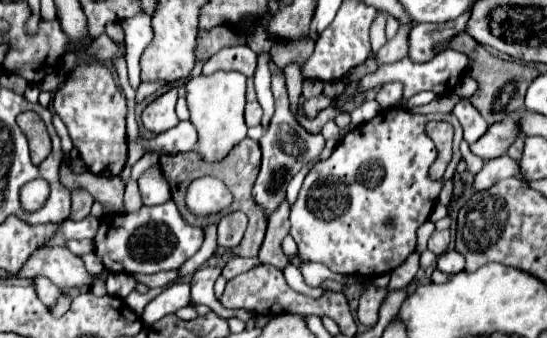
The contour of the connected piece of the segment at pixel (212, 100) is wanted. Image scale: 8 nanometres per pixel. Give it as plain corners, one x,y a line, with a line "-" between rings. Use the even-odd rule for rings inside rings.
217,70
209,76
195,76
187,82
187,106
191,112
191,122
199,132
197,152
207,162
221,160
235,144
239,144
247,134
247,124
243,120
245,108
245,82
247,78
239,72

